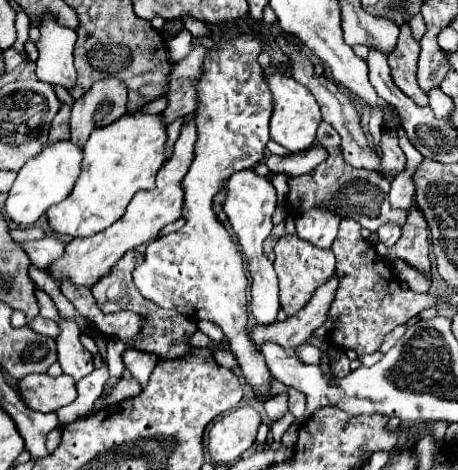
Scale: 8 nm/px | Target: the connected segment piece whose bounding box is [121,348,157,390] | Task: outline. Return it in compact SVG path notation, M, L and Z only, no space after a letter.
M127 348L127 350L123 350L121 358L123 358L127 370L135 376L135 380L139 380L141 390L143 390L143 388L147 386L147 380L149 380L151 370L153 370L155 364L157 364L155 356L151 356L151 354L145 356L145 354L137 352L137 350L129 350L129 348Z

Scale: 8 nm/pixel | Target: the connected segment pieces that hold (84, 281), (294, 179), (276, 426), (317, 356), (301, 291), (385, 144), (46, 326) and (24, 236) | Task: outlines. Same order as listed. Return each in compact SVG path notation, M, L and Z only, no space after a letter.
M187 120L181 128L181 136L175 142L175 150L173 156L169 158L169 162L157 172L157 186L151 192L139 192L135 194L135 198L131 200L131 204L127 206L127 212L121 220L117 220L113 226L105 228L103 232L89 236L89 238L75 238L65 246L65 254L61 258L57 258L55 262L51 262L49 268L45 268L57 282L69 280L75 286L85 286L91 288L95 286L101 278L105 278L105 274L109 274L109 270L113 270L113 266L123 258L123 254L127 250L133 250L137 246L143 246L151 240L157 238L159 230L171 222L175 222L177 218L181 218L181 206L183 206L183 190L181 190L181 180L185 176L185 172L189 170L189 164L193 160L193 144L197 140L195 134L195 126L191 120Z
M321 122L317 136L319 136L319 142L327 146L329 158L325 162L321 162L321 166L317 166L309 174L289 176L289 192L291 194L287 194L287 204L285 204L287 212L291 210L293 216L301 216L307 210L319 206L319 208L331 210L339 218L353 218L355 222L359 222L363 228L369 228L371 232L375 232L385 222L403 226L407 220L407 214L403 210L393 210L389 204L389 198L387 198L391 182L385 180L375 170L349 166L343 160L341 150L339 150L341 138L335 134L333 126L329 126L327 122Z
M287 411L280 420L272 424L271 435L273 440L276 442L281 442L281 436L283 436L294 420L294 416Z
M297 346L297 354L305 364L319 364L327 352L319 350L315 346Z
M281 236L275 244L275 272L279 276L279 290L281 290L281 308L287 316L297 314L313 296L313 292L325 284L335 274L335 258L331 250L315 248L309 242L299 240L297 236Z
M385 130L381 132L381 152L383 152L383 176L397 176L403 166L405 166L405 154L397 144L397 138L393 138L393 134L385 134Z
M43 316L33 318L27 326L33 328L35 332L43 334L43 336L49 336L49 338L57 338L57 334L59 334L59 326L57 326L53 320L47 320L47 318L43 318Z
M38 228L10 229L10 235L15 241L38 240L45 237L45 233Z

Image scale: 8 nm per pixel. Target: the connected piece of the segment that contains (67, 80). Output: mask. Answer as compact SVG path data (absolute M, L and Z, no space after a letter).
M49 14L41 22L39 38L39 60L37 60L37 78L47 84L73 88L77 74L73 66L73 44L77 40L75 30L59 26Z

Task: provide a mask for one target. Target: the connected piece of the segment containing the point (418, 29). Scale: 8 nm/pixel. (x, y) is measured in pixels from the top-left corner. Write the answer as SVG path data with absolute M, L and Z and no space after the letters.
M421 13L414 15L410 19L409 24L414 39L416 39L417 41L421 41L427 31L426 24Z

